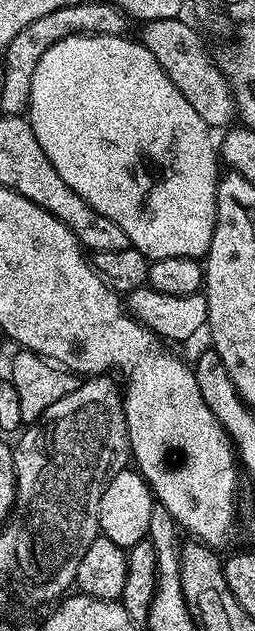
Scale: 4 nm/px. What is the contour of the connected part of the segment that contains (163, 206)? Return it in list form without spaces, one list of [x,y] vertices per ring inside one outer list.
[[[72,35],[55,45],[51,45],[51,49],[47,49],[47,53],[43,53],[43,57],[39,57],[39,65],[35,65],[35,77],[31,77],[31,97],[27,108],[27,118],[35,137],[39,141],[39,145],[43,145],[43,153],[47,153],[47,161],[51,161],[51,165],[55,165],[55,173],[59,173],[59,177],[63,177],[63,181],[67,181],[67,185],[71,185],[71,189],[75,189],[75,193],[79,193],[79,197],[83,197],[83,201],[87,201],[87,205],[91,205],[91,209],[95,209],[95,213],[103,213],[103,217],[115,221],[115,225],[119,225],[119,229],[123,229],[123,233],[127,233],[129,246],[139,253],[143,253],[145,258],[150,261],[162,259],[163,257],[201,259],[209,252],[211,237],[215,233],[215,221],[217,220],[217,185],[219,182],[217,167],[219,168],[219,155],[215,150],[215,139],[209,136],[212,135],[211,128],[205,124],[203,117],[199,117],[199,113],[195,113],[191,101],[187,101],[187,97],[183,97],[183,93],[179,93],[179,89],[175,89],[175,81],[171,81],[171,77],[167,77],[167,73],[163,73],[163,65],[159,65],[159,61],[151,53],[151,49],[144,47],[136,38],[129,38],[125,35]]]

